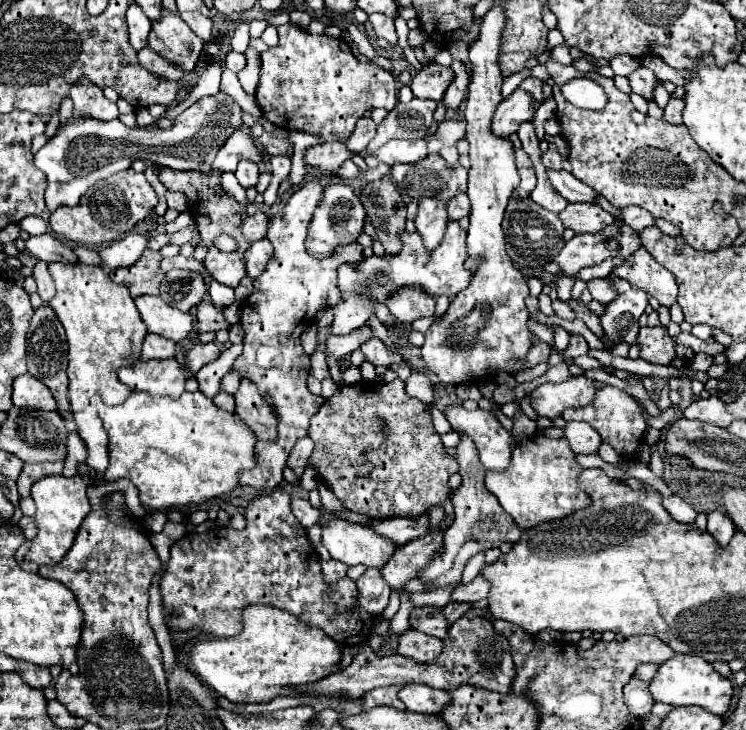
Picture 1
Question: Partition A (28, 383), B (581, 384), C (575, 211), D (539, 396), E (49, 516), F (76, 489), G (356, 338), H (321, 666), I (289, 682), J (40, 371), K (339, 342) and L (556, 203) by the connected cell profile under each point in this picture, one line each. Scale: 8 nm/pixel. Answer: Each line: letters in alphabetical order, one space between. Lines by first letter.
A
B D
C
E F
G K
H I
J
L

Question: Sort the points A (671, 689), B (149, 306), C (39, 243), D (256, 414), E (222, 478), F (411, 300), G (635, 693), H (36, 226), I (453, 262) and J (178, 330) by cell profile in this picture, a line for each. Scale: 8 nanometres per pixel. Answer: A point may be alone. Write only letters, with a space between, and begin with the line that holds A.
A
B J
C
D
E
F
G
H
I

